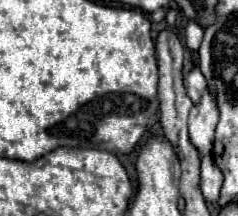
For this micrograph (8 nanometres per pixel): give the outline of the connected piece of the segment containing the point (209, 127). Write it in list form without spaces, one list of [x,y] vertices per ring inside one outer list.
[[[205,90],[201,102],[195,104],[189,112],[189,140],[199,156],[211,154],[217,120],[219,112],[215,112],[215,100],[211,100],[211,92]]]

